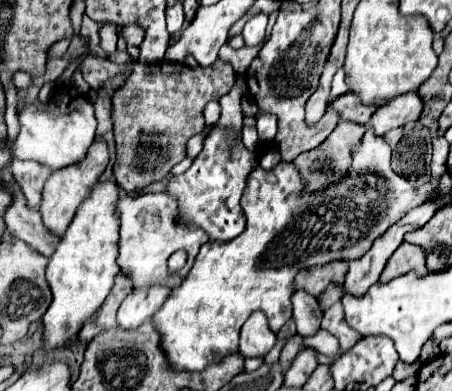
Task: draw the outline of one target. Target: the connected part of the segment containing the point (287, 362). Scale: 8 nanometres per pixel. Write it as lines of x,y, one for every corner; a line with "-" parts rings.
293,335
293,337
289,337
289,339
285,341
283,351
281,351
281,359
279,359
279,365
283,367
283,371
287,371
287,369
291,367
295,355
297,355
301,349
305,349
301,335

